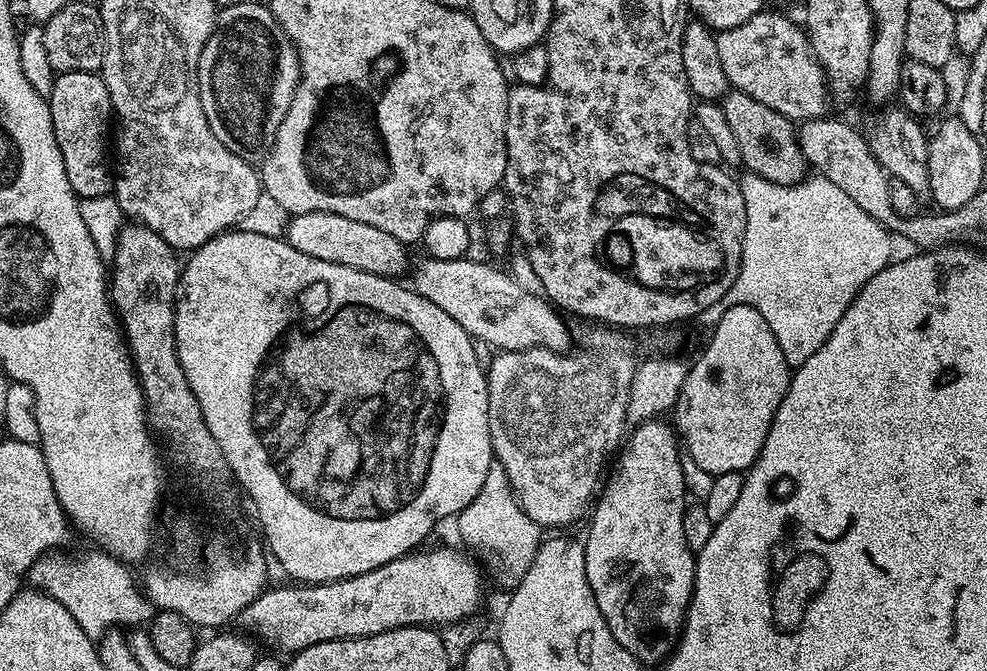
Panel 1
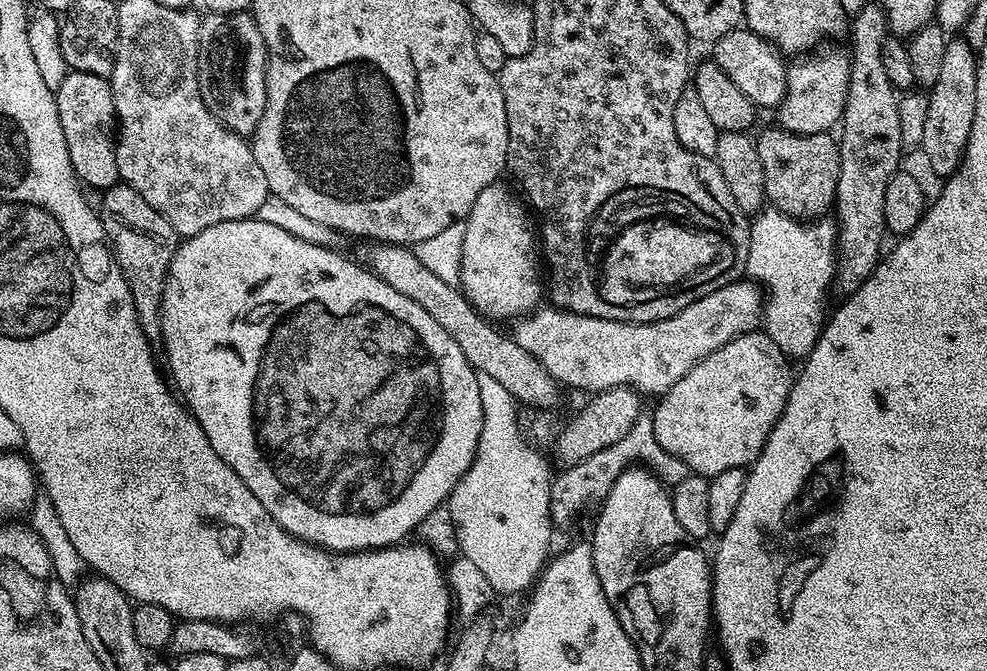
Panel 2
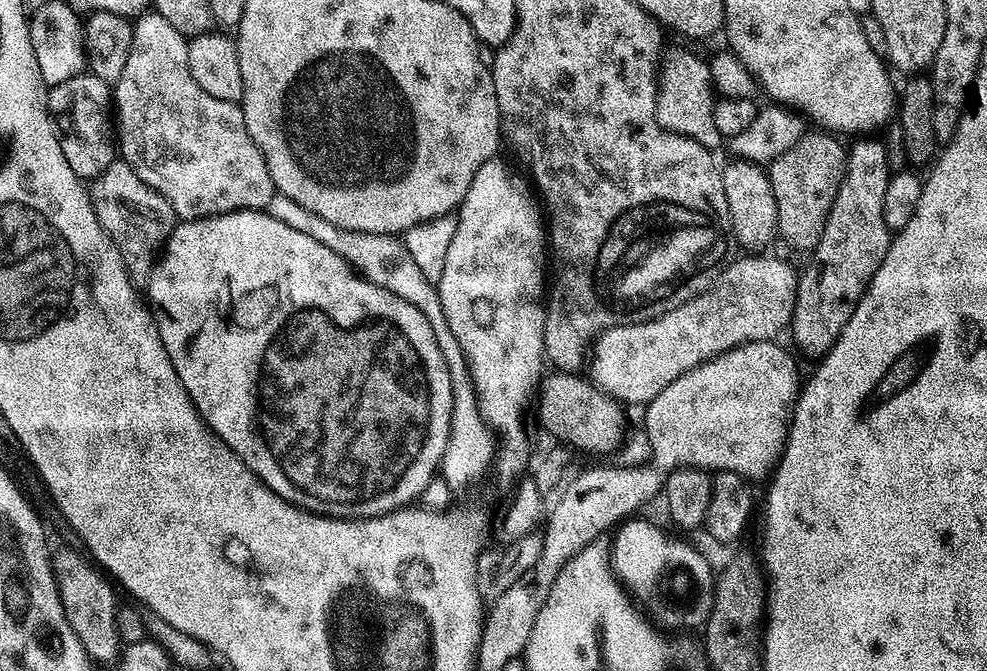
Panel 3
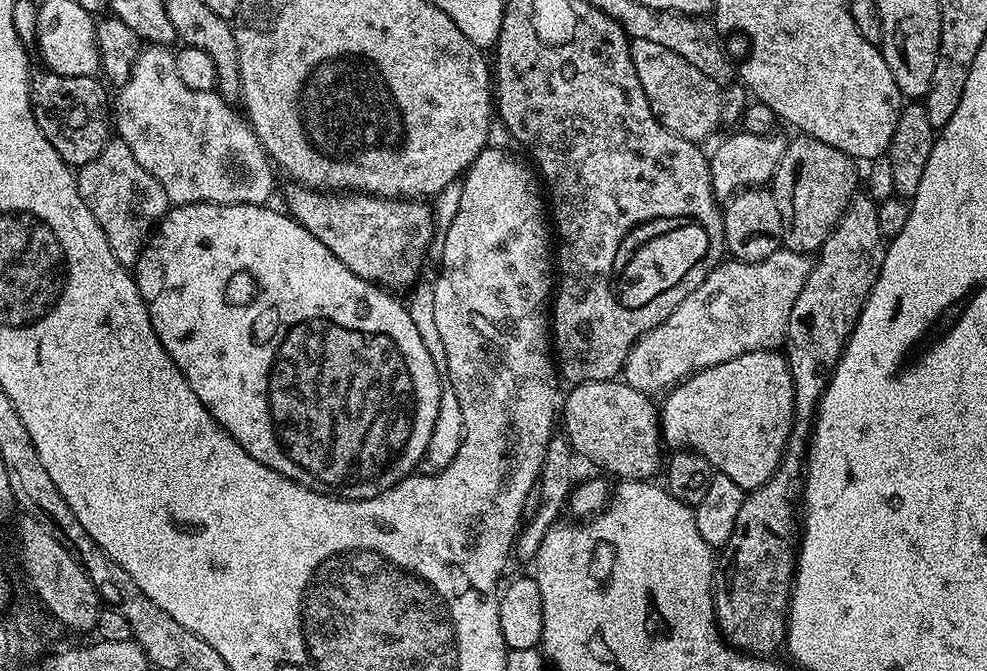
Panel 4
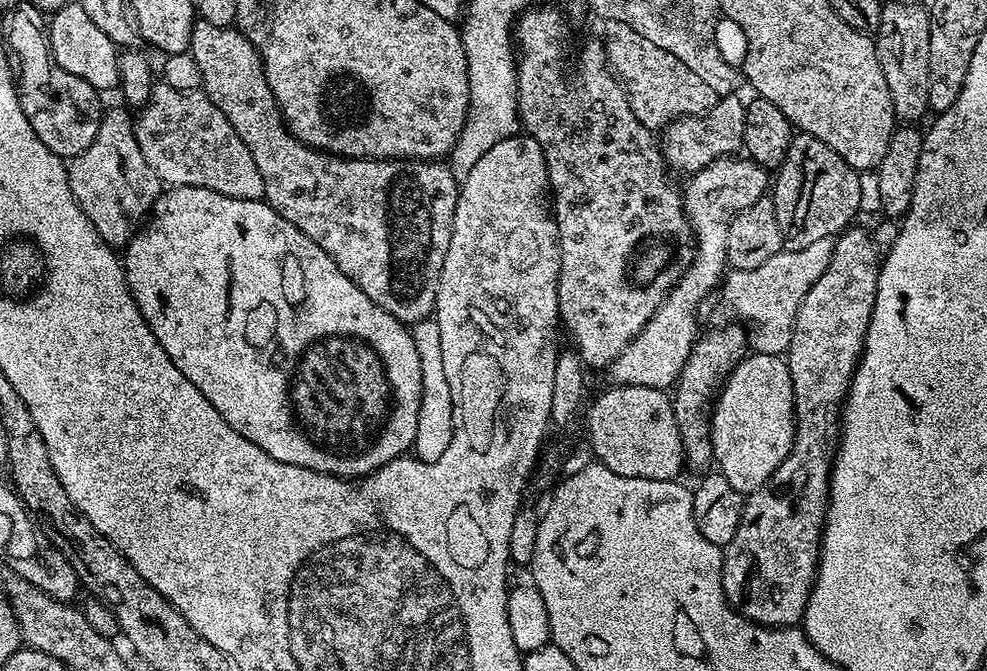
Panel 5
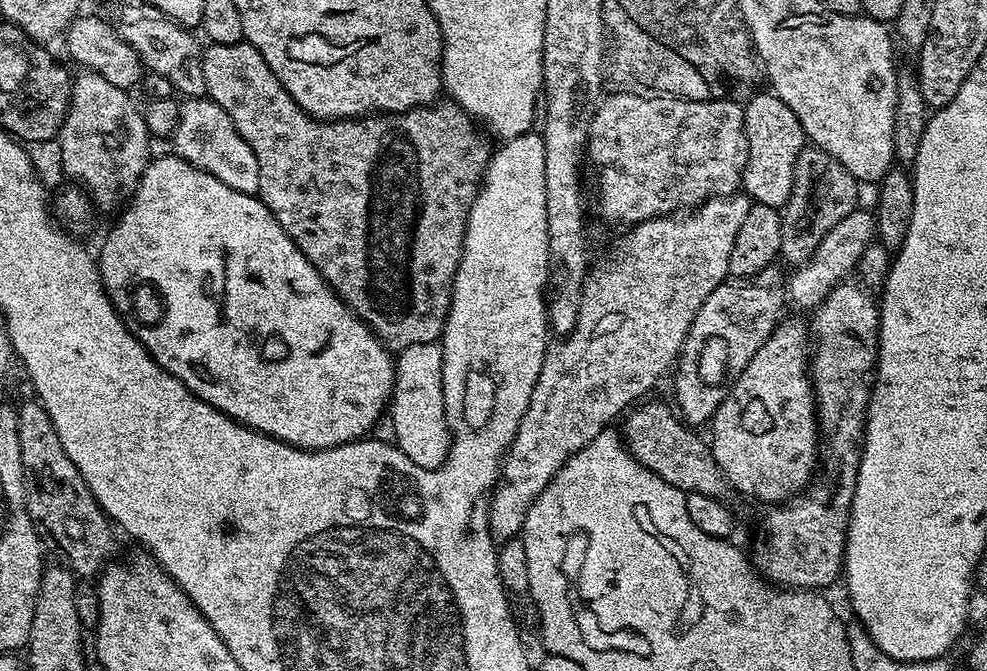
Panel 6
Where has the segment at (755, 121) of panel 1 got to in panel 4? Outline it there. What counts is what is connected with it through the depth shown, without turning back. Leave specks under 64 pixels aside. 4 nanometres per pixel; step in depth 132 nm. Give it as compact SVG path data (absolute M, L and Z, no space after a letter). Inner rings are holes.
M803 134L793 135L793 140L787 141L782 158L778 162L776 172L772 175L770 181L770 190L774 194L774 198L778 202L778 211L782 214L782 244L789 252L802 252L805 254L812 254L819 250L826 242L826 238L835 230L836 224L844 216L844 211L852 202L852 197L857 195L858 188L856 188L856 168L858 168L857 161L853 160L851 156L847 156L842 150L838 150L834 146L830 146L826 142L822 142L813 136L806 136Z

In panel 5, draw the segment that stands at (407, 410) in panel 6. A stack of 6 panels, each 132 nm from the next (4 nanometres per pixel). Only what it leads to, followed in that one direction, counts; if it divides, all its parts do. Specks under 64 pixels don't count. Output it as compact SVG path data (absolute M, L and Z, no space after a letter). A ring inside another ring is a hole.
M435 318L419 320L411 325L414 350L418 350L418 366L422 366L422 398L418 410L418 430L414 445L415 459L429 464L438 462L440 450L448 445L452 418L452 395L450 382L446 382L446 370L442 366L442 334L438 334Z

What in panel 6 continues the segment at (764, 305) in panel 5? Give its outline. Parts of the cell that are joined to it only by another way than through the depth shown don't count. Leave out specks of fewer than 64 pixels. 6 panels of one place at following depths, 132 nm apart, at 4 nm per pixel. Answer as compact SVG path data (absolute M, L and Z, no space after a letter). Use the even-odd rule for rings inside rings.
M854 211L846 214L822 242L818 242L818 250L804 264L795 269L796 272L787 277L786 287L789 301L797 304L800 308L815 310L819 308L829 294L831 294L839 284L845 283L855 273L858 260L862 258L862 252L866 246L870 246L877 239L876 218L871 211Z

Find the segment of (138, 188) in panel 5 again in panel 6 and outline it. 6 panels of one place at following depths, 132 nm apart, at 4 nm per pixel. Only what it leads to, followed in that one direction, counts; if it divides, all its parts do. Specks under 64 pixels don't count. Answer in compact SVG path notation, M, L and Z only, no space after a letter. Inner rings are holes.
M91 70L79 73L72 82L68 114L60 127L60 164L69 181L83 188L97 213L123 209L131 201L144 171L148 169L148 127L143 111L125 89L106 82Z

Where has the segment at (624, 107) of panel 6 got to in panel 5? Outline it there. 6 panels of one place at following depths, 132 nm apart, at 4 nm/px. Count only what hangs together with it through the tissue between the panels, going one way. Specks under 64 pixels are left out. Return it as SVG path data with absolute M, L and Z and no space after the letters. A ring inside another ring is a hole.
M721 95L716 105L703 116L684 116L663 129L662 151L664 163L673 173L691 174L714 162L739 153L744 146L746 104L736 96ZM737 151L737 152L736 152Z

